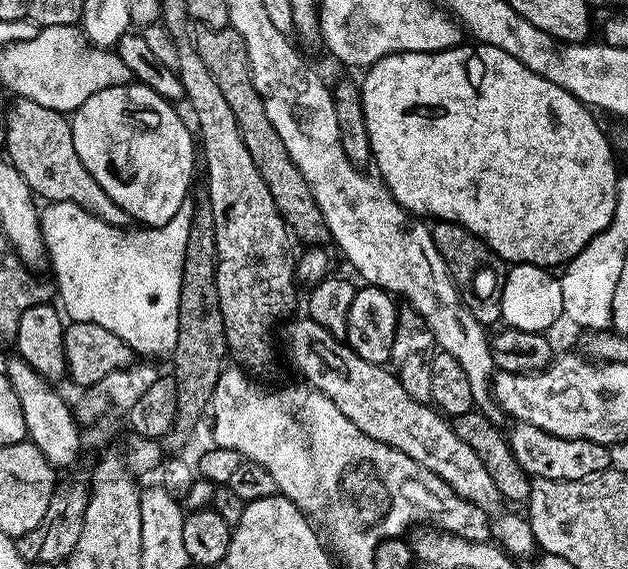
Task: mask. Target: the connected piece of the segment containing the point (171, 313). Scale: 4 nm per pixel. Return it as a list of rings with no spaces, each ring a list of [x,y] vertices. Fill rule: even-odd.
[[[189,195],[182,201],[182,207],[178,207],[178,215],[174,215],[174,219],[170,219],[170,223],[159,227],[140,227],[137,228],[137,233],[131,233],[131,228],[111,225],[102,218],[95,217],[90,211],[86,211],[73,201],[53,201],[45,204],[40,215],[40,230],[44,236],[44,247],[47,260],[50,262],[50,269],[52,265],[53,275],[51,274],[51,276],[54,278],[54,289],[58,294],[58,301],[60,297],[61,302],[59,301],[59,304],[62,306],[67,320],[69,322],[98,323],[98,327],[106,327],[106,331],[114,331],[114,335],[118,335],[118,339],[125,341],[132,349],[133,354],[145,353],[148,356],[145,358],[148,359],[152,359],[155,353],[171,354],[175,347],[175,341],[178,339],[179,292],[182,291],[183,263],[186,255],[186,244],[188,244],[188,233],[194,216],[194,205],[193,196]]]

